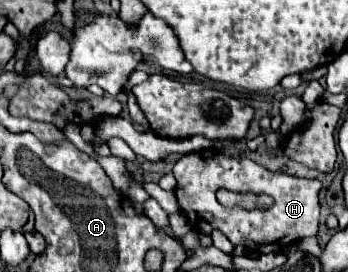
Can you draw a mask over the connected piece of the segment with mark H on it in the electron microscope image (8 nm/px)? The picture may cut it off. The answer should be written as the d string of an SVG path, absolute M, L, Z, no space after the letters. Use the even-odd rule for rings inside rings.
M211 148L181 156L173 168L173 174L177 178L175 194L179 200L179 208L199 232L211 232L213 228L217 228L231 240L231 244L241 244L247 250L255 250L261 254L287 252L293 242L307 236L317 236L321 190L319 180L297 178L283 172L269 172L267 168L247 158L231 158ZM219 188L227 188L239 194L267 194L273 198L273 206L267 210L243 210L239 206L225 208L215 196Z

